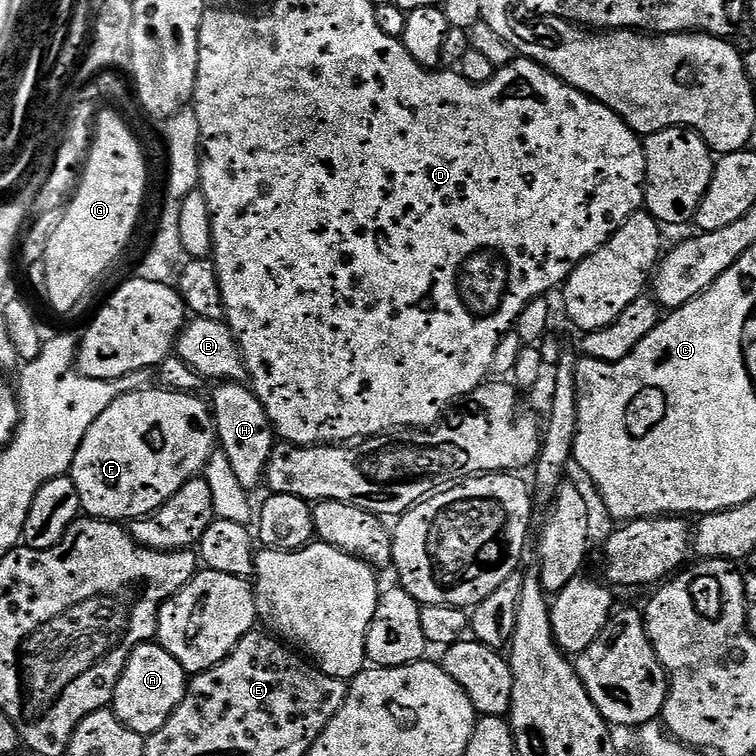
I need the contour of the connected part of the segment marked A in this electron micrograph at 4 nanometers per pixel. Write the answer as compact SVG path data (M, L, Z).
M159 642L139 644L118 678L110 707L130 730L147 738L166 726L170 714L174 714L186 694L188 681L184 667Z

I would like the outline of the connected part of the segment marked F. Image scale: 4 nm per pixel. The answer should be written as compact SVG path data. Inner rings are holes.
M148 386L143 390L126 392L123 396L119 396L110 406L110 410L105 410L102 413L102 418L98 418L98 422L94 422L94 426L90 426L90 430L86 430L86 438L82 438L82 446L78 446L78 454L74 454L70 475L74 486L78 486L81 509L87 515L95 516L97 520L114 520L117 522L139 520L149 516L151 512L157 512L168 499L174 494L178 494L178 490L182 490L182 486L186 486L186 482L197 479L203 473L206 465L208 465L208 459L218 448L214 413L209 401L207 399L199 400L200 398L199 395L190 392L169 392L167 388L159 386Z

